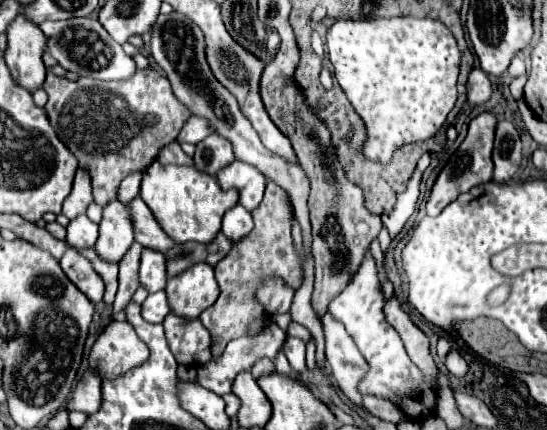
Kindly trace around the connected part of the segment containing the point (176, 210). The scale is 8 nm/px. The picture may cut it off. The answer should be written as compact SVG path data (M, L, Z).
M157 160L143 172L141 198L153 210L161 228L177 242L209 242L221 230L223 214L237 204L235 190L221 190L215 176L191 166L163 166Z

